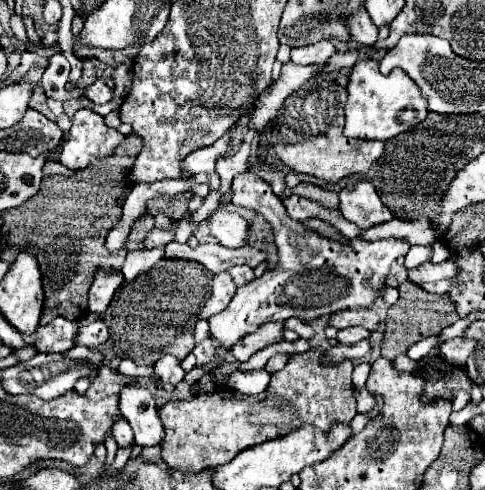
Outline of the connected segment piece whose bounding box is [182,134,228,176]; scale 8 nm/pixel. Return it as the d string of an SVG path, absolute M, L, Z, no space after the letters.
M224 134L220 140L216 140L212 146L206 146L206 148L200 148L196 152L192 152L190 156L186 156L182 160L182 168L186 172L190 172L192 176L194 174L202 174L202 172L214 172L214 164L216 164L216 158L218 154L222 154L228 146L228 134Z

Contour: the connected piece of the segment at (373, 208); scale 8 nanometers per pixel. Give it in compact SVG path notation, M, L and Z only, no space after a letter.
M356 180L340 190L338 210L346 220L358 224L360 228L370 228L394 218L392 212L378 198L372 180Z

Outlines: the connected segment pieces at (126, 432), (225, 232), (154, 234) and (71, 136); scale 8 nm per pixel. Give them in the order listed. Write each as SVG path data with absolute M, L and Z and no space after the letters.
M118 414L118 420L114 420L114 428L112 428L112 434L118 442L118 446L130 446L134 442L134 434L132 434L132 428L128 424L128 420Z
M220 206L218 210L214 210L208 216L208 228L210 228L210 234L222 246L240 248L240 246L246 244L246 228L248 228L248 222L240 214L230 212L224 206Z
M152 228L152 230L146 234L146 238L144 238L144 246L146 246L146 248L160 248L160 246L172 242L172 240L174 240L172 230Z
M82 108L72 116L72 128L62 146L60 162L70 170L82 170L94 160L112 156L124 140L124 134L106 126L104 116Z

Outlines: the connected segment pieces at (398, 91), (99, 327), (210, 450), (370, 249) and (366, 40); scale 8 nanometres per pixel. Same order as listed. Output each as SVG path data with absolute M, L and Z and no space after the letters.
M360 60L350 74L348 102L346 102L346 126L344 136L364 140L390 140L416 124L420 124L428 110L426 98L418 92L418 86L406 72L394 68L390 74L382 74L376 60Z
M92 322L88 326L82 326L78 328L75 341L77 345L86 346L90 348L96 348L108 340L108 330L102 322Z
M310 348L302 354L292 354L286 368L274 372L266 388L266 396L246 396L232 390L210 394L194 394L190 400L168 402L160 408L164 426L162 460L176 470L216 468L230 462L238 452L280 438L302 424L328 430L334 420L350 422L356 414L352 368L350 360L342 364L322 364L324 348Z
M244 170L242 174L234 176L232 202L256 210L272 224L274 242L278 248L278 264L274 270L266 270L250 284L240 286L230 306L220 314L210 316L210 332L226 348L238 342L244 334L254 332L264 322L298 318L304 324L310 324L312 320L328 316L336 310L372 308L376 298L386 288L392 262L408 252L408 242L400 240L368 242L358 236L350 240L350 244L340 244L306 230L300 222L286 214L282 200L252 170Z
M358 8L346 18L346 26L350 28L350 34L354 40L358 40L364 46L372 46L378 40L378 28L370 20L370 14L364 8Z

